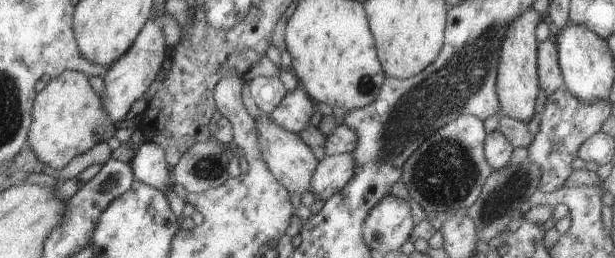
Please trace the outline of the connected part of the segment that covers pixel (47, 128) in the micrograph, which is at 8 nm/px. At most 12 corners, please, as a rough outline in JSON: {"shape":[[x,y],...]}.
{"shape":[[89,77],[36,95],[27,146],[62,170],[115,137]]}

